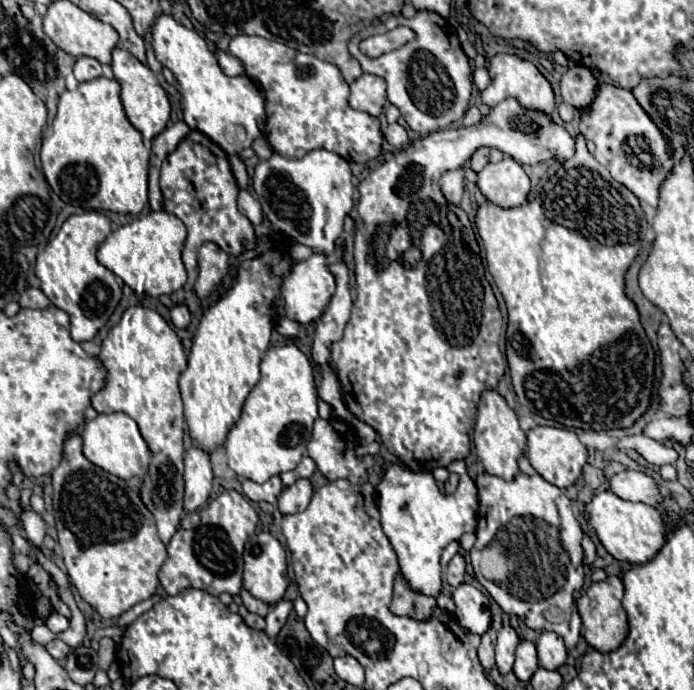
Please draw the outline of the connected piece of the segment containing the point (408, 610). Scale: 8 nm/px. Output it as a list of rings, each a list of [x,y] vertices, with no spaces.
[[[401,572],[395,576],[395,588],[393,588],[393,602],[391,602],[391,612],[399,616],[413,616],[413,618],[423,618],[427,620],[433,612],[435,598],[425,596],[413,588],[409,588],[409,582],[401,576]]]

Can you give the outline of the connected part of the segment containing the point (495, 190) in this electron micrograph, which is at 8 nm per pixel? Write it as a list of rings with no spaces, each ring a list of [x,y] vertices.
[[[505,156],[497,164],[489,162],[477,176],[477,186],[485,198],[501,208],[515,208],[523,204],[531,190],[527,172],[511,156]]]

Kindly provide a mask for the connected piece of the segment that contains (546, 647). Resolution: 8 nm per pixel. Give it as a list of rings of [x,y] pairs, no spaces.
[[[543,632],[537,640],[537,654],[539,654],[539,664],[547,670],[557,670],[559,666],[565,664],[567,660],[567,648],[555,632]]]

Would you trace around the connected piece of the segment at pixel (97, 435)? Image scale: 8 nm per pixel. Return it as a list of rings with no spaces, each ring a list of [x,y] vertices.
[[[125,412],[97,414],[97,418],[85,420],[81,428],[81,438],[83,438],[85,458],[113,476],[121,476],[123,480],[129,480],[133,476],[143,476],[149,466],[149,448],[135,420],[129,418]]]

